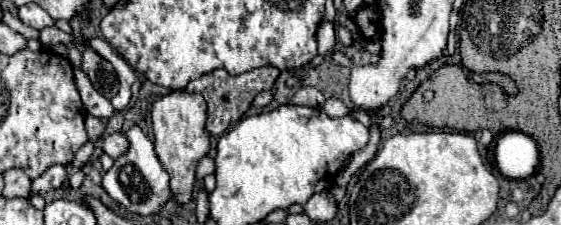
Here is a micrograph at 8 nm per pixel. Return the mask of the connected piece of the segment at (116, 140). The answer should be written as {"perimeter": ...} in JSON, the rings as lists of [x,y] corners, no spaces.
{"perimeter":[[[108,134],[108,136],[104,136],[104,142],[102,142],[102,150],[104,150],[104,154],[108,154],[110,158],[120,158],[126,150],[128,150],[128,142],[126,142],[126,138],[124,138],[124,134]]]}

